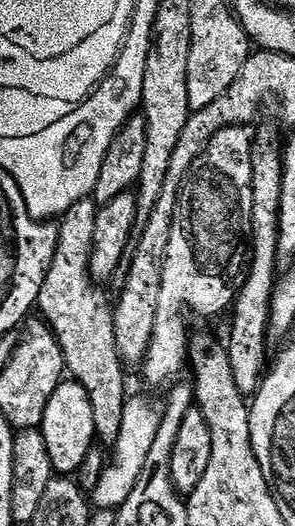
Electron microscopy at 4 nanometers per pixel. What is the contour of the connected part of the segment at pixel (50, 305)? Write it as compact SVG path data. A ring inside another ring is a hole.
M93 198L82 199L76 205L67 209L57 224L58 244L54 249L54 256L50 262L49 269L46 270L44 285L38 294L36 304L37 310L43 311L45 322L49 323L51 331L58 339L58 344L62 346L62 356L66 362L66 371L73 382L79 383L88 393L88 401L92 405L92 417L94 418L94 433L99 440L110 439L117 441L120 437L121 426L124 418L124 407L128 398L126 391L126 373L124 364L118 356L118 350L114 344L114 325L102 315L94 315L94 310L98 307L98 299L94 296L92 280L90 277L90 253L91 245L94 243L96 233L96 221L98 220L98 210Z

